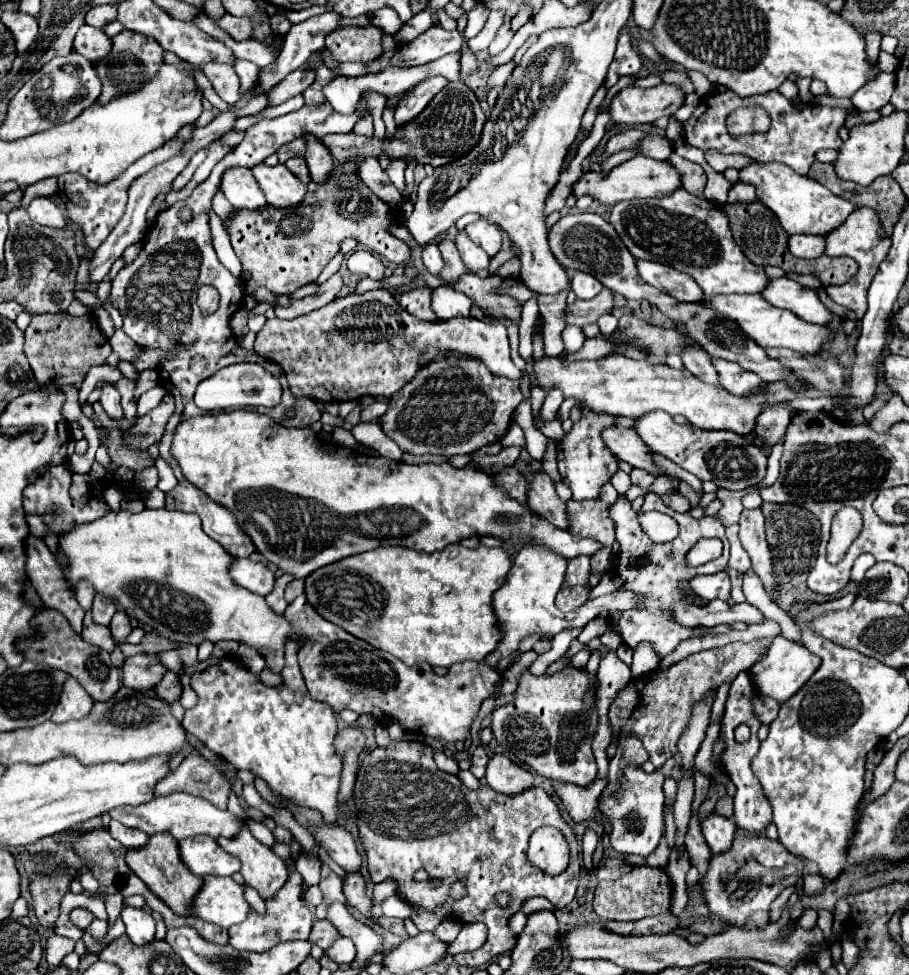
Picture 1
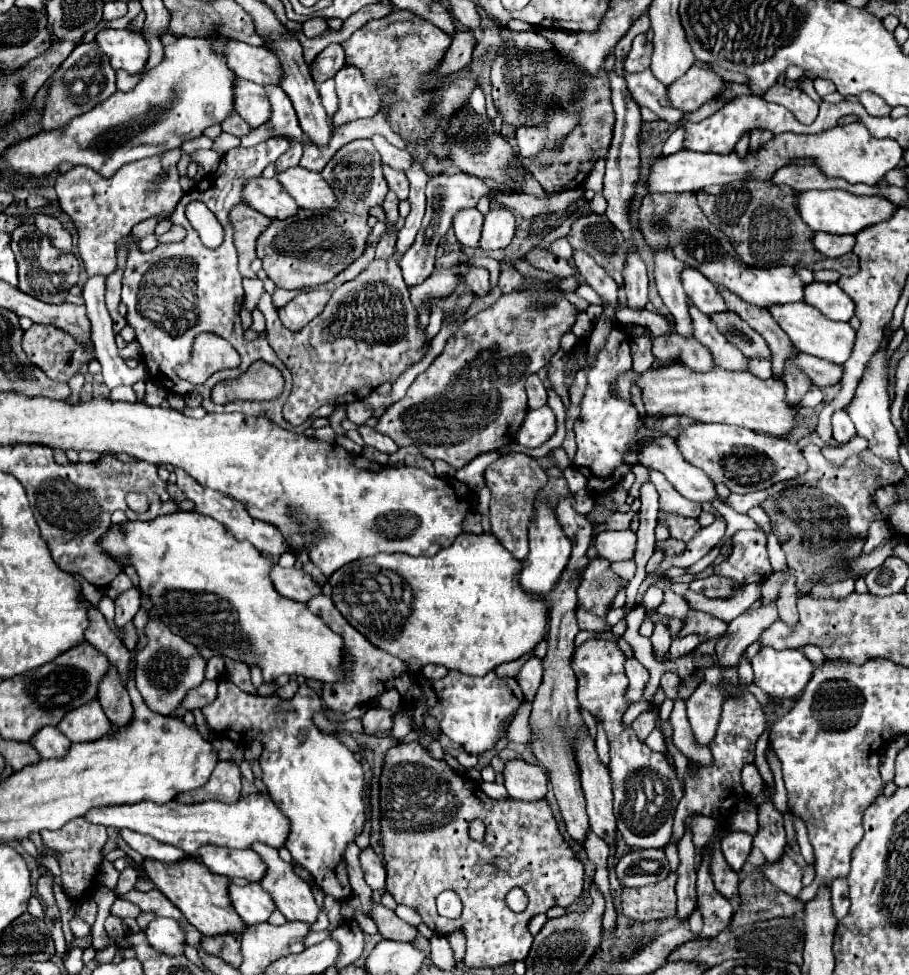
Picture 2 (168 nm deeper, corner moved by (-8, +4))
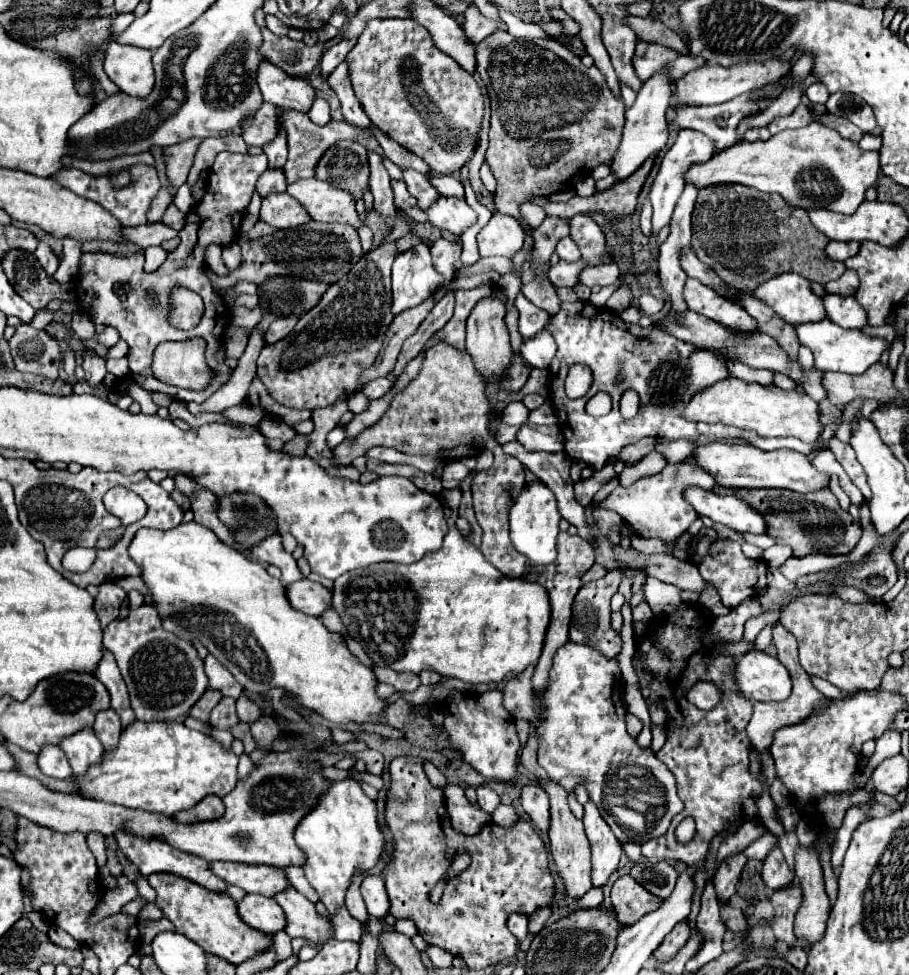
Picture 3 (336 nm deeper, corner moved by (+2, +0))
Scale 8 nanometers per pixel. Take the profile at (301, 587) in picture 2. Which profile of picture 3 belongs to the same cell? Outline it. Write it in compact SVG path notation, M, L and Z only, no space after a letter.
M299 580L287 588L289 604L303 614L309 616L321 616L327 608L331 608L331 590L323 584L311 582L311 580Z

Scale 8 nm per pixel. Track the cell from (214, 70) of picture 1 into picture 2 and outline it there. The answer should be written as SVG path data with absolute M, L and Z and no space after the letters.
M235 78L235 112L243 116L251 128L263 124L271 114L263 86L245 78Z

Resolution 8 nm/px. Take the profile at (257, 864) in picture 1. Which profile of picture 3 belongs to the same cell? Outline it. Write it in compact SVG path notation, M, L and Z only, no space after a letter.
M287 888L285 892L277 894L275 900L285 910L287 928L285 932L291 938L305 938L315 944L325 944L333 936L333 926L329 918L317 914L315 904L311 904L303 894L295 888Z

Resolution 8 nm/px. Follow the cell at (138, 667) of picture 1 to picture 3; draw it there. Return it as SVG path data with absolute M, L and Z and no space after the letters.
M145 602L139 608L129 610L125 618L115 618L105 628L103 644L117 660L129 690L131 708L141 722L177 720L187 716L191 706L209 688L203 660L199 658L195 646L181 642L181 638L163 630L155 604Z

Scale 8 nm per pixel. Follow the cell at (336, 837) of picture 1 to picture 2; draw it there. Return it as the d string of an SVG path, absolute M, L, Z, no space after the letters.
M371 846L361 850L359 862L361 862L361 868L363 868L367 884L373 890L385 890L385 868L383 868L381 858L375 854L375 850Z

